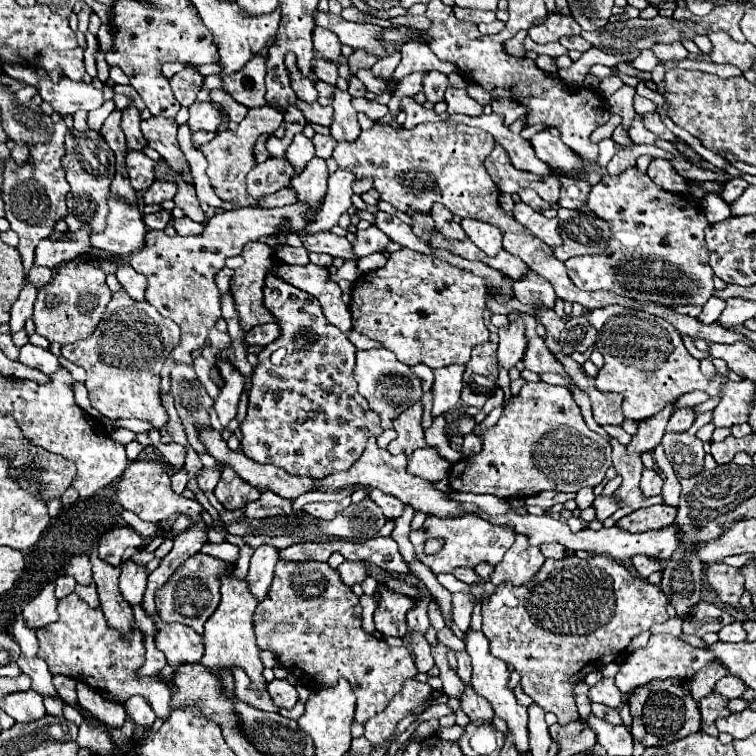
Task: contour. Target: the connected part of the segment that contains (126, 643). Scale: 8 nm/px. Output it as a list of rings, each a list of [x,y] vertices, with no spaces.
[[[69,594],[59,600],[57,604],[59,620],[53,624],[47,624],[37,630],[39,638],[39,656],[47,662],[51,674],[63,674],[75,680],[85,682],[89,688],[97,692],[111,694],[113,698],[119,698],[121,702],[129,700],[131,696],[139,694],[145,700],[149,700],[153,712],[157,718],[167,720],[171,710],[171,692],[159,678],[135,678],[135,668],[139,668],[145,662],[145,646],[143,646],[143,634],[137,630],[129,638],[117,636],[113,628],[105,624],[105,616],[101,608],[91,610],[79,596]]]

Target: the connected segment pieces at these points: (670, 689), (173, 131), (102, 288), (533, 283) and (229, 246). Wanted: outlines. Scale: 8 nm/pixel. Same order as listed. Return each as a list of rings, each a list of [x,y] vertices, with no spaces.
[[[655,680],[653,684],[645,684],[645,688],[637,688],[637,692],[631,694],[629,704],[631,704],[631,716],[633,716],[631,734],[643,746],[671,744],[675,740],[681,740],[701,730],[699,708],[689,692],[687,682],[679,682],[679,680],[657,682]]]
[[[151,116],[147,120],[141,120],[141,132],[147,144],[157,150],[171,164],[171,168],[177,168],[179,172],[183,172],[185,180],[191,180],[189,164],[177,144],[177,122],[173,118]]]
[[[61,264],[53,280],[43,286],[35,300],[35,314],[33,322],[37,328],[37,334],[45,336],[49,342],[57,342],[61,346],[67,346],[77,340],[89,338],[99,320],[105,314],[105,308],[111,300],[111,290],[105,282],[105,272],[101,268],[95,268],[91,264]]]
[[[529,272],[527,276],[523,276],[523,280],[515,282],[513,290],[515,290],[517,300],[521,300],[523,304],[537,306],[537,308],[541,308],[541,306],[553,308],[555,300],[557,300],[553,286],[535,272]]]
[[[291,204],[283,208],[237,208],[215,214],[205,224],[205,232],[201,236],[167,236],[163,230],[151,230],[147,234],[147,246],[133,252],[129,264],[147,276],[147,302],[153,304],[161,316],[171,318],[181,328],[181,342],[177,348],[173,348],[161,370],[161,394],[169,394],[171,366],[193,366],[191,352],[205,346],[209,330],[221,318],[215,274],[225,266],[225,258],[241,254],[243,246],[251,240],[277,234],[283,218],[291,220],[291,232],[299,232],[305,226],[303,212],[303,204]]]

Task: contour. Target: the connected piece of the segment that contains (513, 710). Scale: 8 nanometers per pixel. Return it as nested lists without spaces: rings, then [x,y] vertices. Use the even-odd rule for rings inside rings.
[[[467,632],[467,652],[471,656],[471,662],[473,662],[473,680],[471,680],[471,686],[473,690],[487,698],[495,710],[495,714],[499,718],[503,718],[509,726],[509,732],[513,734],[513,740],[515,740],[515,746],[519,750],[519,754],[527,754],[529,752],[529,730],[527,730],[527,708],[525,706],[519,706],[515,696],[513,696],[513,690],[507,688],[507,682],[509,682],[509,672],[507,672],[507,664],[501,660],[501,658],[495,658],[489,650],[489,640],[485,638],[483,632]]]

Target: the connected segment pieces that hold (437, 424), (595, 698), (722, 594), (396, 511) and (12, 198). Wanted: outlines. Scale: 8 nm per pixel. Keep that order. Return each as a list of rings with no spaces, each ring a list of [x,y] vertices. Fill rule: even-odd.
[[[438,416],[433,419],[431,428],[425,429],[425,438],[427,438],[427,444],[441,450],[443,458],[447,458],[451,464],[455,464],[457,460],[461,460],[461,454],[451,450],[449,440],[445,438],[445,418]]]
[[[601,678],[589,690],[589,698],[591,698],[591,702],[599,702],[599,704],[605,704],[609,708],[617,708],[621,704],[621,700],[623,700],[623,694],[615,686],[613,678]]]
[[[713,562],[713,564],[707,566],[705,574],[707,574],[707,580],[709,580],[711,588],[721,598],[721,602],[731,604],[731,606],[739,604],[739,598],[745,592],[743,576],[739,574],[739,568],[727,566],[723,562]]]
[[[377,488],[371,490],[369,496],[371,496],[371,500],[383,510],[383,514],[385,514],[387,518],[395,520],[397,516],[401,516],[401,512],[403,512],[403,504],[401,504],[395,496],[389,496],[389,494],[385,494],[385,492],[377,490]]]
[[[65,122],[55,124],[55,132],[49,144],[35,144],[31,148],[29,160],[23,166],[15,166],[15,162],[9,158],[5,164],[5,178],[3,178],[3,200],[5,200],[5,218],[9,220],[11,228],[19,234],[19,254],[23,260],[25,274],[33,266],[35,246],[39,240],[47,238],[53,230],[55,222],[61,220],[67,212],[65,196],[69,192],[69,182],[65,180],[65,172],[61,166],[61,158],[65,154],[63,148],[63,136],[67,132]],[[31,162],[35,162],[35,168],[31,168]]]

